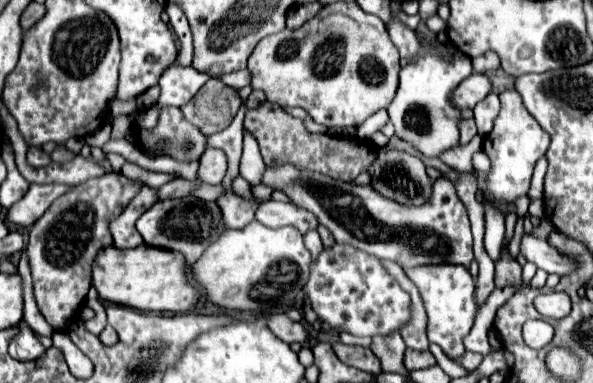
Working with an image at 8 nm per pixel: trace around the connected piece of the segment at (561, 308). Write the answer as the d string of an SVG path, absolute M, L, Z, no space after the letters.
M552 292L552 294L540 294L534 300L534 308L544 316L544 318L564 318L570 314L570 296L562 292Z

